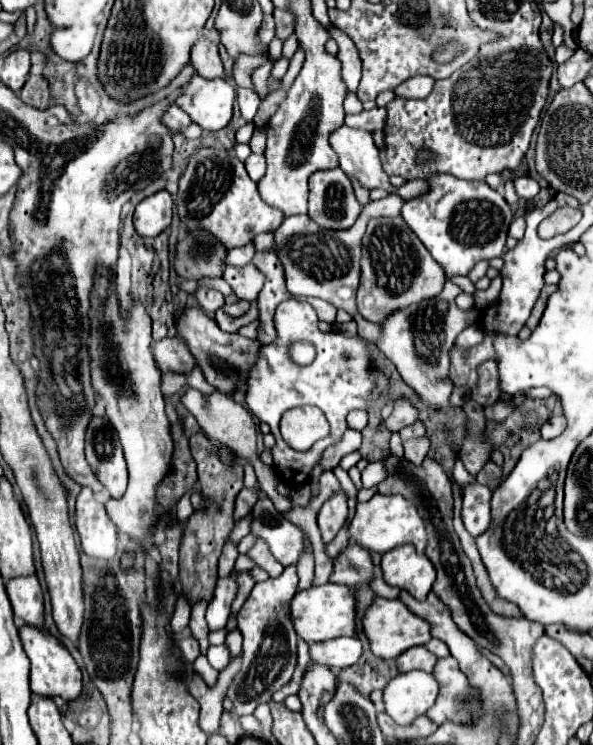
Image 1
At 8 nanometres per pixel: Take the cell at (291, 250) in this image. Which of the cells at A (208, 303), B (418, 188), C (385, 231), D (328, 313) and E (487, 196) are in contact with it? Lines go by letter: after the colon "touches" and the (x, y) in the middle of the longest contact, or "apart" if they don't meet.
A: apart
B: touches (399, 195)
C: touches (365, 232)
D: touches (321, 299)
E: touches (402, 207)

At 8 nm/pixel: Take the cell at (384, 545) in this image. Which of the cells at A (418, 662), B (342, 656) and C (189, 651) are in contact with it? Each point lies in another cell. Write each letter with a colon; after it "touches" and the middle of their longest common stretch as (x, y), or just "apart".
A: apart
B: apart
C: apart

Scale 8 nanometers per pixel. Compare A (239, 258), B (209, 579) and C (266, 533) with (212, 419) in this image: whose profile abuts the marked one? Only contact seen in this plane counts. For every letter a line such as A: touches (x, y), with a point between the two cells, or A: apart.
A: apart
B: touches (210, 439)
C: touches (274, 505)

